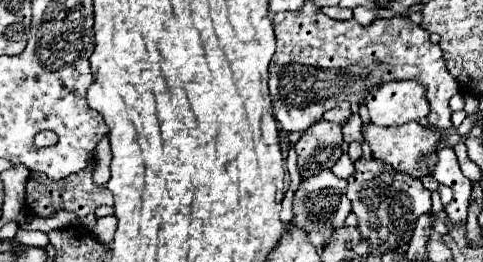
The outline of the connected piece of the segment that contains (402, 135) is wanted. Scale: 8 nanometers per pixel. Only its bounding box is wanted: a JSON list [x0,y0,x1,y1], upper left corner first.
[361,123,443,177]

